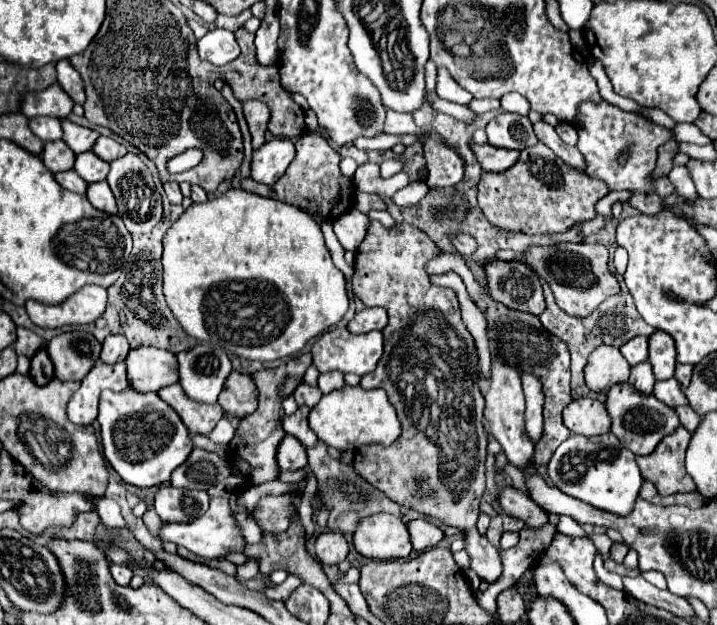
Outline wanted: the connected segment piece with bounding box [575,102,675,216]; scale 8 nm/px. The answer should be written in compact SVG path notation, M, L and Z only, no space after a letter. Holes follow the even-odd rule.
M585 102L585 106L581 108L581 118L577 118L575 122L575 128L579 132L577 148L581 150L587 162L587 176L605 182L611 192L623 188L631 190L633 198L629 200L629 204L645 212L647 216L661 212L661 198L653 192L653 180L649 178L649 174L655 168L657 148L675 138L673 130L653 122L645 122L645 118L637 118L637 114L623 112L607 102L601 102L601 106L591 106ZM625 148L631 150L631 156L625 166L619 166L617 154Z

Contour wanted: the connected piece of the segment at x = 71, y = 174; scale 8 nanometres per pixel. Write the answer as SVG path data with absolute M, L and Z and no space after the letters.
M69 170L69 172L59 172L59 174L55 174L55 178L57 178L57 182L65 188L65 190L71 190L71 192L75 192L75 194L85 194L87 192L87 182L75 172L75 170Z

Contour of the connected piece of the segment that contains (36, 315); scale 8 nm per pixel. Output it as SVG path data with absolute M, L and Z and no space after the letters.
M85 286L81 292L69 296L61 304L41 304L29 300L25 304L33 324L41 328L63 328L91 324L103 316L107 306L107 292L99 286Z

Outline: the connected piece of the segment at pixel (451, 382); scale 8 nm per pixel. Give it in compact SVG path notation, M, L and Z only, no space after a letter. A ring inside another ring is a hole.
M373 220L365 240L361 242L355 254L355 274L351 280L355 296L361 298L366 307L378 306L387 308L389 312L389 324L383 330L385 352L377 368L361 378L361 388L383 388L387 392L389 402L395 406L397 416L403 424L403 434L393 446L387 448L361 446L361 450L355 450L353 464L355 472L359 472L361 478L365 478L393 502L415 512L421 512L425 516L433 516L443 524L459 528L465 534L465 550L469 552L471 558L471 570L475 570L479 578L495 582L503 572L499 550L493 544L489 544L489 540L481 536L475 528L479 500L485 490L485 454L487 454L487 434L483 425L485 399L477 386L479 370L475 358L475 342L461 322L457 296L451 288L433 286L425 272L429 260L433 260L439 252L441 252L439 246L423 230L411 224L397 224L395 228L385 228L381 226L381 222ZM417 480L425 480L425 484L431 488L429 496L417 490Z

